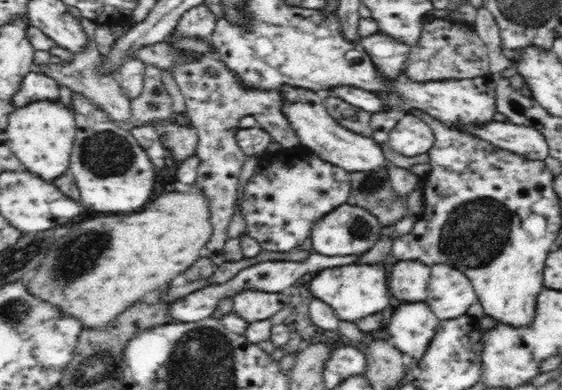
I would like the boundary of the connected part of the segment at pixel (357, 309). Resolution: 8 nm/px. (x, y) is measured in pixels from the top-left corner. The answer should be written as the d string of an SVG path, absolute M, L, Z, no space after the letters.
M354 262L349 265L326 268L310 282L310 292L314 294L314 298L332 307L340 321L355 323L356 320L370 314L381 312L390 304L386 269L381 263L366 266L366 264Z

